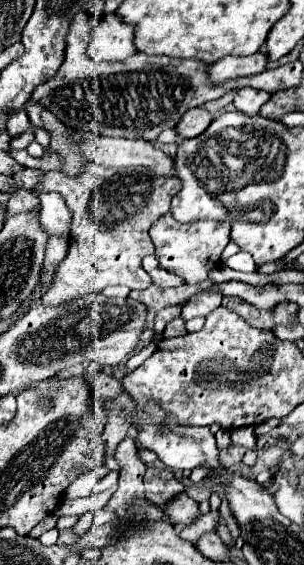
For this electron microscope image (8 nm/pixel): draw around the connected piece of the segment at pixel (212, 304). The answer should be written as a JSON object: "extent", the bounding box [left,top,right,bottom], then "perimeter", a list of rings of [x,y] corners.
{"extent":[181,289,223,321],"perimeter":[[[207,289],[207,291],[201,291],[197,293],[185,307],[183,307],[183,313],[181,317],[187,321],[187,319],[193,319],[193,317],[205,317],[207,313],[211,313],[213,309],[217,309],[221,305],[221,299],[223,295],[217,291],[217,289]]]}

